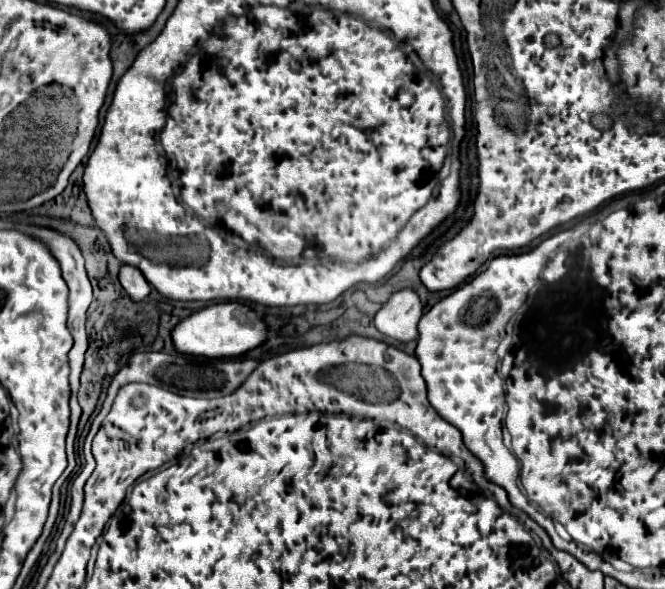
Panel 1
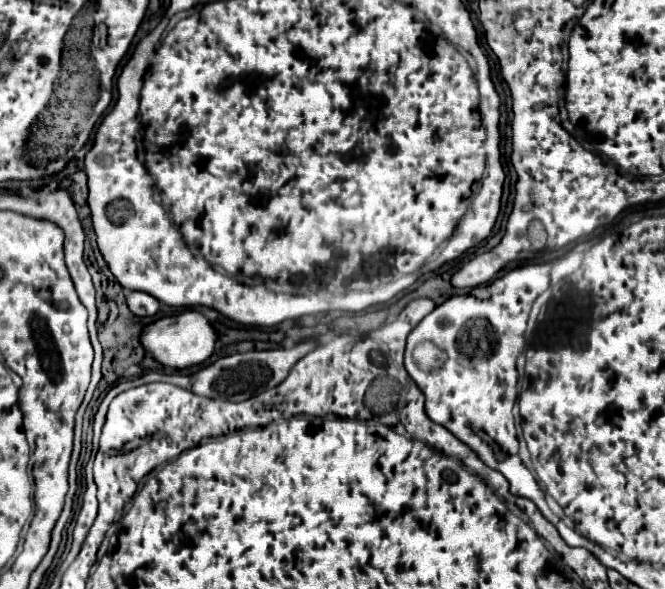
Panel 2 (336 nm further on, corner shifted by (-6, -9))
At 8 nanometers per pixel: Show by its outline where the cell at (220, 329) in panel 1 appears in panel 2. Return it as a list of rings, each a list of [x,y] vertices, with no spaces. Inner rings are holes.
[[[186,310],[176,316],[160,318],[142,330],[144,350],[152,354],[152,358],[162,366],[168,366],[174,370],[184,370],[184,368],[202,364],[212,356],[214,344],[216,344],[216,330],[208,322],[208,318],[202,316],[198,310]]]

